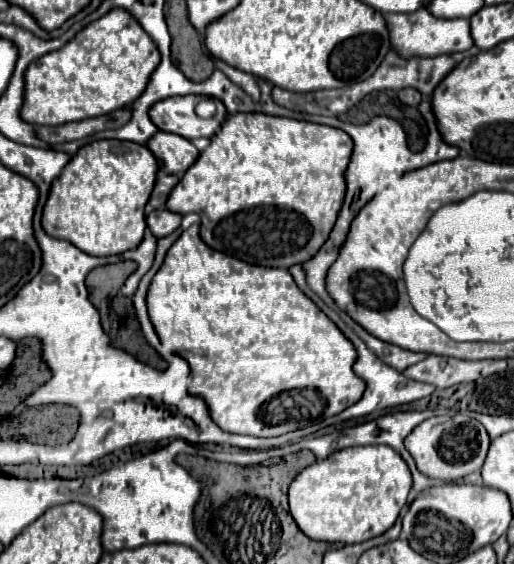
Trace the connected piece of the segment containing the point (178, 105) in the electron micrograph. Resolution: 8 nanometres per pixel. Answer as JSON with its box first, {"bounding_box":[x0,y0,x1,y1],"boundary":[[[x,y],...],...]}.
{"bounding_box":[149,96,227,140],"boundary":[[[173,96],[167,100],[159,100],[151,106],[149,118],[159,130],[179,134],[187,140],[201,136],[211,138],[225,120],[227,110],[217,100],[217,114],[213,118],[199,118],[195,114],[195,106],[199,100],[203,100],[203,96]]]}

